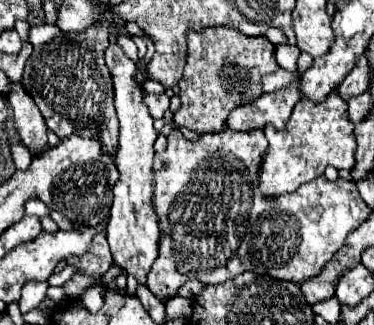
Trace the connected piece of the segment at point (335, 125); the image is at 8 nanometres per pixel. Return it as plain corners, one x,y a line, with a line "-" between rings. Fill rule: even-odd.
331,91
331,95
327,95
319,107
315,107
315,103
307,103
307,99
301,99
283,131
275,131
273,127
265,127
263,131
269,147
259,173
259,189
267,197
295,191
299,185
321,177
329,165
335,169
355,167
357,143
353,135
353,123
347,115
347,103
337,95
337,91

